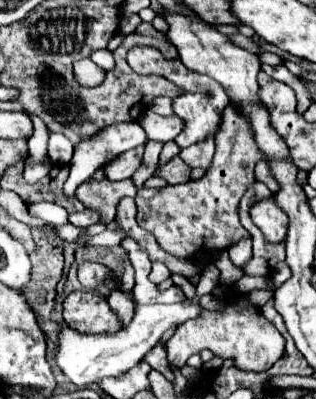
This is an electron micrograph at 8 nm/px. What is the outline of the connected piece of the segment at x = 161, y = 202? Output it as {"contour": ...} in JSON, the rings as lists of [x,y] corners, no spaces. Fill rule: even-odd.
{"contour":[[[233,102],[225,108],[221,130],[215,136],[215,146],[213,164],[203,178],[159,190],[141,188],[135,196],[141,226],[157,238],[163,250],[177,258],[193,258],[201,250],[213,252],[227,248],[241,238],[249,238],[249,232],[237,218],[237,206],[247,186],[255,180],[255,165],[266,160],[267,156],[259,150],[249,120],[235,108]]]}

